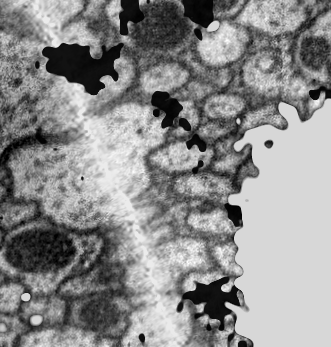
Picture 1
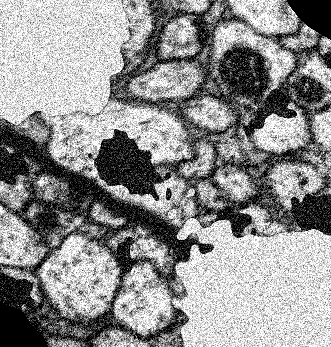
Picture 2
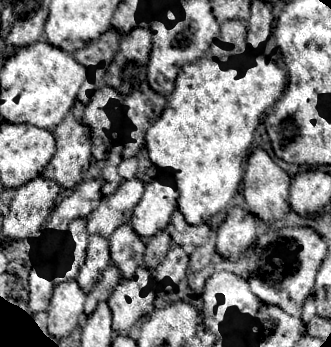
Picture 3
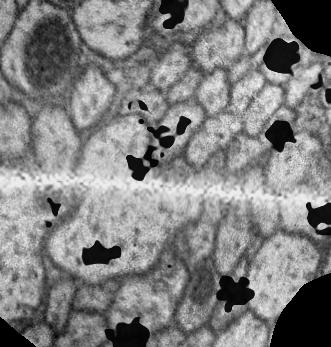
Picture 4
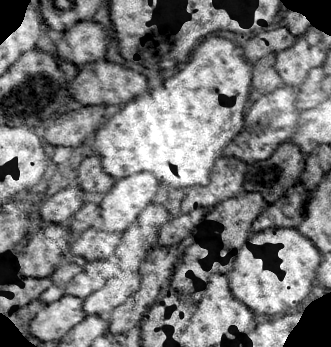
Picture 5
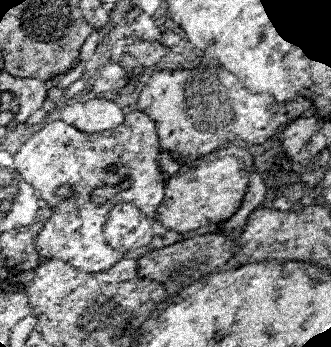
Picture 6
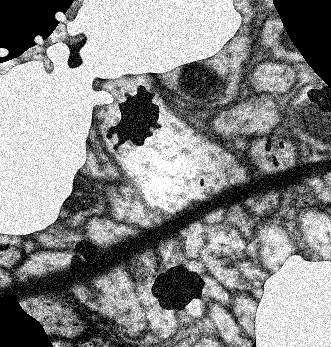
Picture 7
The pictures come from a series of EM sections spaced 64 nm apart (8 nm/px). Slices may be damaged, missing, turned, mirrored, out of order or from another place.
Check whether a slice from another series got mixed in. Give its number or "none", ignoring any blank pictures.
6

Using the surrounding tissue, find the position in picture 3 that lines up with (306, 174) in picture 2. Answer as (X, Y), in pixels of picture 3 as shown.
(187, 328)

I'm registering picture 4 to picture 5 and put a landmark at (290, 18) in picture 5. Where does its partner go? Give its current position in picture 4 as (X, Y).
(38, 324)

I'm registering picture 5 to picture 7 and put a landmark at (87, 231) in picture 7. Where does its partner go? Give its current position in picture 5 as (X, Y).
(257, 208)

